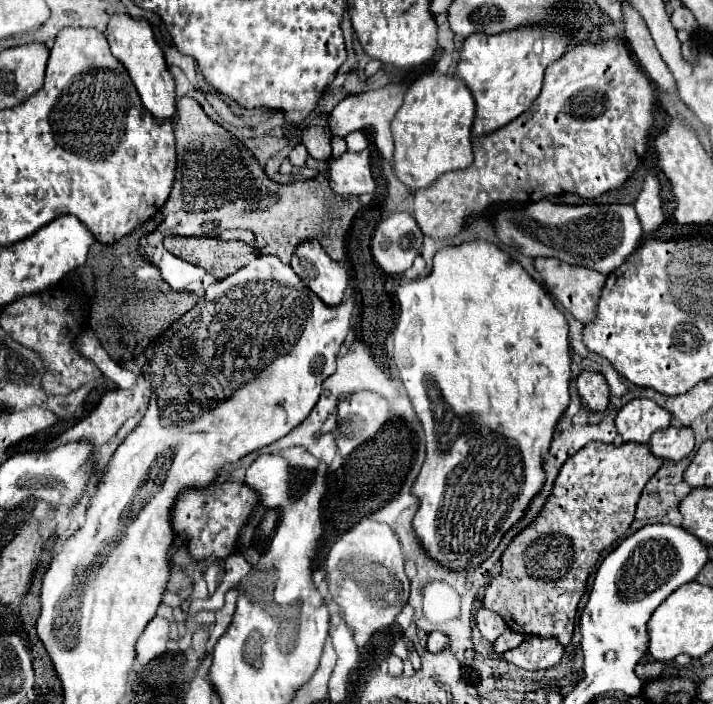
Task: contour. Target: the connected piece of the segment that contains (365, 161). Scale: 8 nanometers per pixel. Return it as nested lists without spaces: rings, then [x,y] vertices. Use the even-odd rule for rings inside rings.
[[[346,151],[338,159],[328,161],[330,187],[338,195],[362,195],[374,193],[376,183],[370,171],[370,151],[360,153]]]

